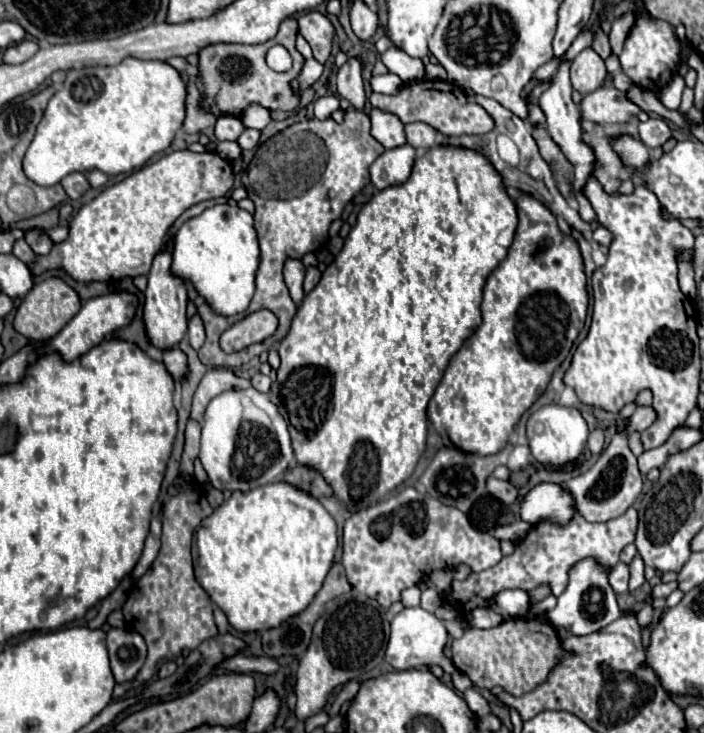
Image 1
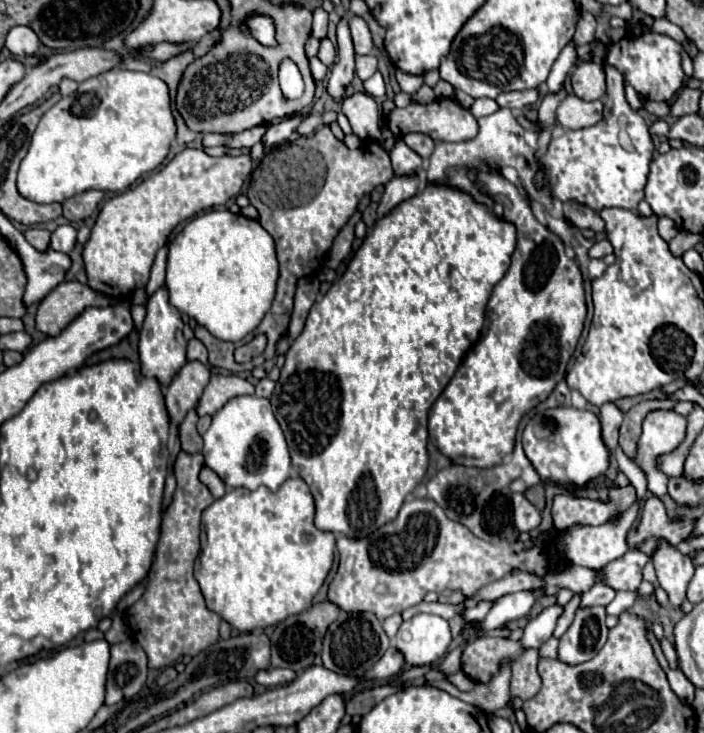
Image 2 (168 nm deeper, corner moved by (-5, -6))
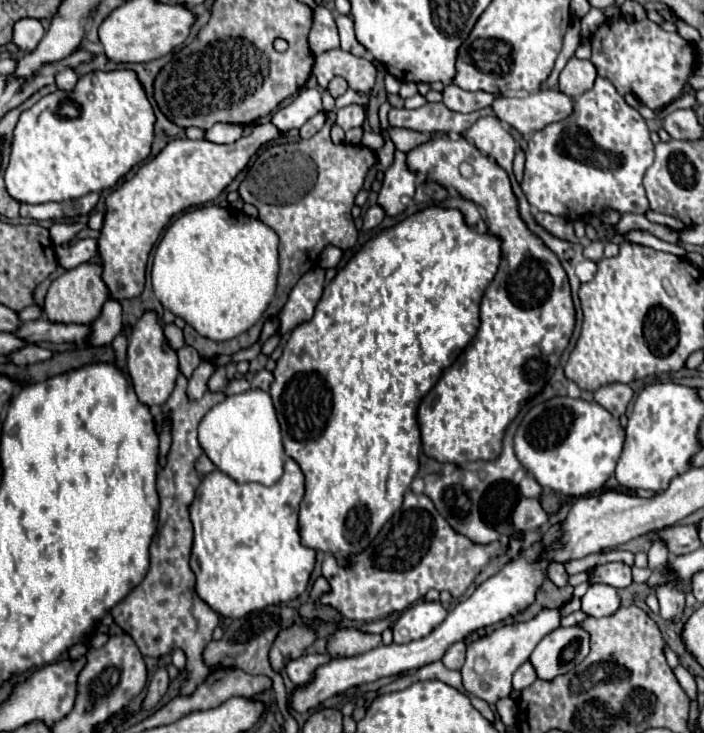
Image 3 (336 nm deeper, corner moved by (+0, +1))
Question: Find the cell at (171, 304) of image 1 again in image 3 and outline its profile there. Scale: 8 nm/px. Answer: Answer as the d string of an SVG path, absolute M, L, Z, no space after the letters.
M144 313L144 317L138 319L138 323L132 327L132 333L128 337L128 375L138 399L148 407L164 405L174 389L178 377L178 357L164 339L162 327L154 313Z

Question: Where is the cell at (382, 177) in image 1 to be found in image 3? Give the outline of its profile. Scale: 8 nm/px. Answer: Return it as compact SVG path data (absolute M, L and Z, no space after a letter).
M372 205L366 211L366 215L364 215L364 227L362 227L362 231L370 231L370 229L378 227L382 223L382 219L384 219L384 209L380 205Z

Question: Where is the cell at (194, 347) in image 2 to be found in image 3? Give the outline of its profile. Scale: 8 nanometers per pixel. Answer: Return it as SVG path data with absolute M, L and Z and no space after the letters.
M188 345L182 347L182 349L178 349L176 355L178 355L178 365L180 365L182 375L184 375L186 379L190 379L192 371L194 371L194 369L198 367L198 363L200 363L200 355L196 353L194 347L188 347Z

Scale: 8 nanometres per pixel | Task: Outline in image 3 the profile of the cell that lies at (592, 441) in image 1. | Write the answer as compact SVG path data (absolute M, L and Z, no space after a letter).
M610 383L610 385L604 385L600 387L596 393L594 393L594 401L598 405L602 405L604 409L608 409L614 417L620 417L624 415L630 399L632 399L634 391L630 389L630 385L624 385L624 383Z

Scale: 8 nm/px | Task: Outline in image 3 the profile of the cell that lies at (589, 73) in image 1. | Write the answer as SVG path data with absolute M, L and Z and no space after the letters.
M572 57L558 77L558 89L570 97L578 97L592 89L596 79L596 67L586 59Z

